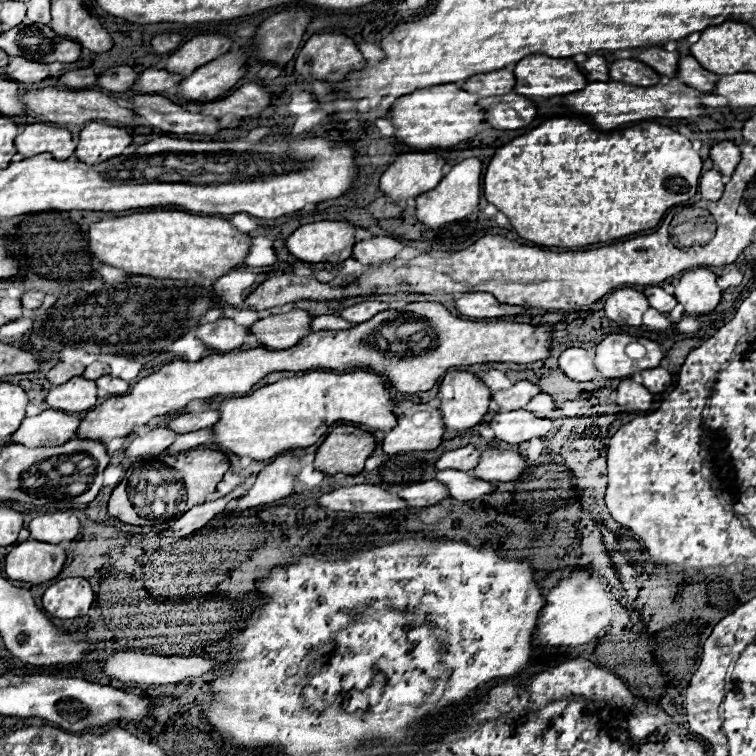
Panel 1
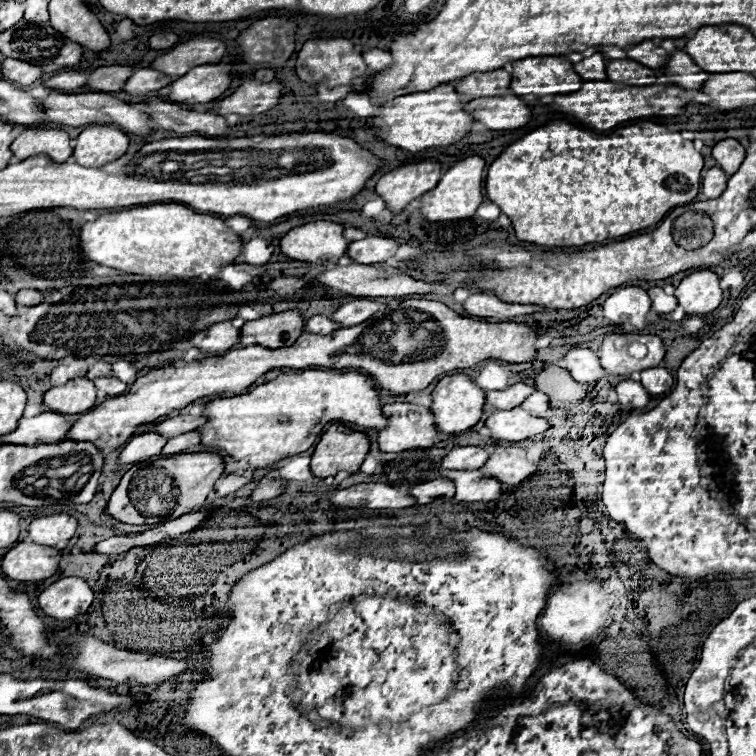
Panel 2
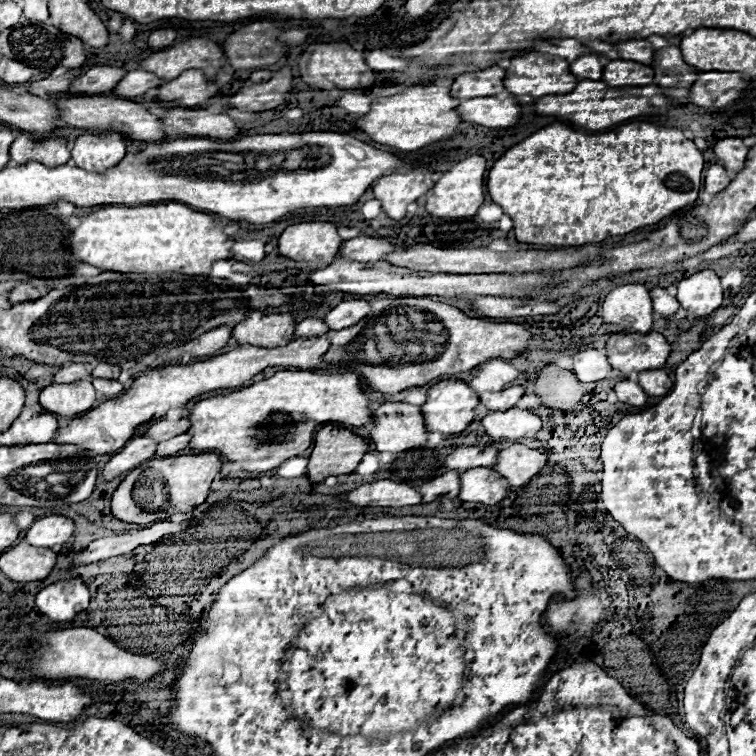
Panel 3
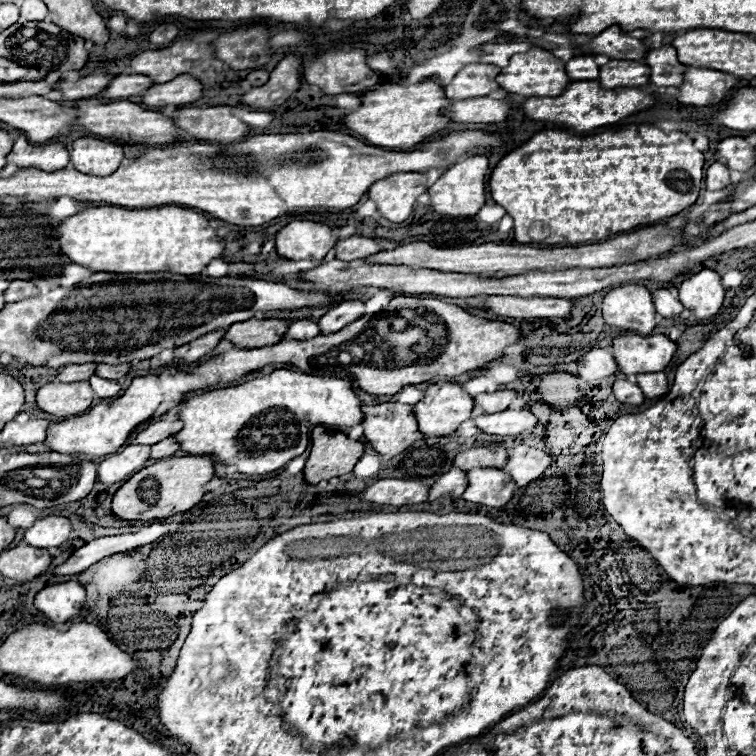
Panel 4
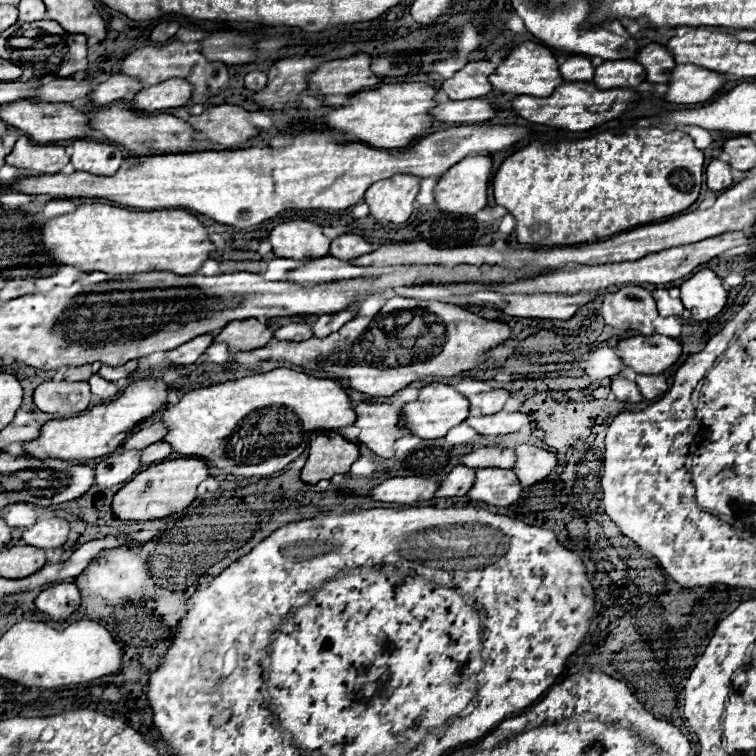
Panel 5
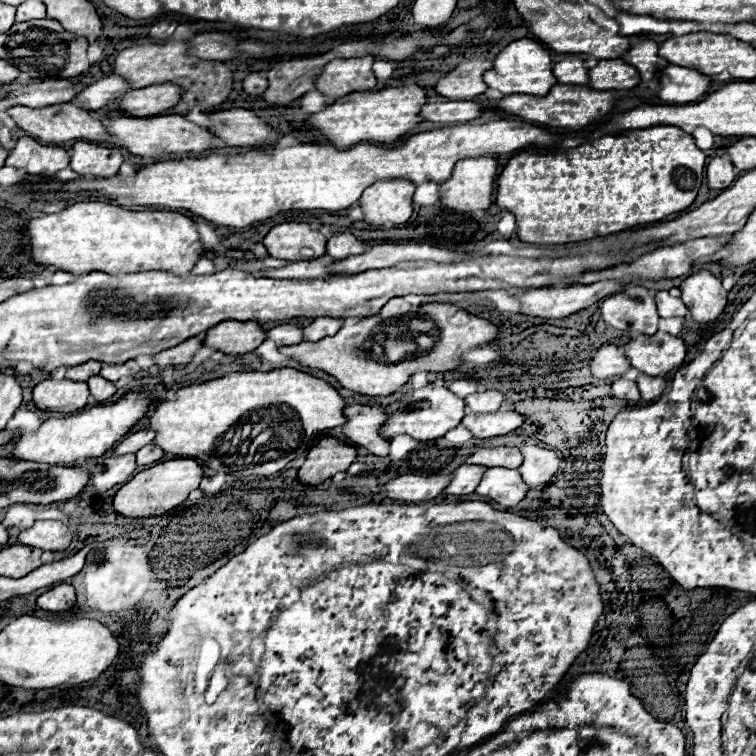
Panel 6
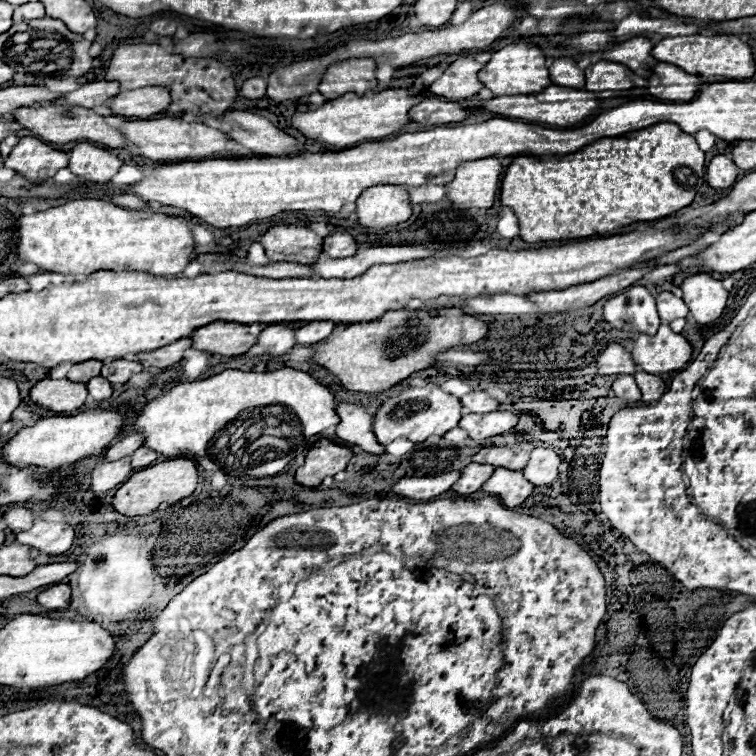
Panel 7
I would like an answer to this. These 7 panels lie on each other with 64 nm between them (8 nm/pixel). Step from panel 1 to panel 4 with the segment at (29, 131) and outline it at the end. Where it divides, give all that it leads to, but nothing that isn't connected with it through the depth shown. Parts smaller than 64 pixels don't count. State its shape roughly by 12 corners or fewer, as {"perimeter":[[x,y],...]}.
{"perimeter":[[14,142],[8,162],[18,168],[62,170],[70,162],[66,146]]}

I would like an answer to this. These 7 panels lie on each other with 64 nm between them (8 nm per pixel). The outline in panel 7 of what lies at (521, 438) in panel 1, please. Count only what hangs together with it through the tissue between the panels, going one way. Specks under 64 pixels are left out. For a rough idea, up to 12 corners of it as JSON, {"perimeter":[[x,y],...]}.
{"perimeter":[[504,410],[464,414],[458,426],[476,442],[510,432],[518,416]]}

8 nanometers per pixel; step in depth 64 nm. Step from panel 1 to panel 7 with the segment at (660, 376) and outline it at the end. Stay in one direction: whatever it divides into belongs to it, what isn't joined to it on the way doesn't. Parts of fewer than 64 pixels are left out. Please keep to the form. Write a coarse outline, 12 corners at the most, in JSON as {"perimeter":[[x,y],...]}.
{"perimeter":[[634,374],[642,400],[654,402],[666,392],[660,376]]}

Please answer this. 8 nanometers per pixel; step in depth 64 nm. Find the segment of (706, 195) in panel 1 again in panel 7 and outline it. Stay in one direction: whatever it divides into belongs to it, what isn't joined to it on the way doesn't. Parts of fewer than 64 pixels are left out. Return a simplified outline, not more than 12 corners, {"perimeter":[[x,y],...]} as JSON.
{"perimeter":[[716,154],[706,170],[712,188],[730,188],[738,168],[726,154]]}

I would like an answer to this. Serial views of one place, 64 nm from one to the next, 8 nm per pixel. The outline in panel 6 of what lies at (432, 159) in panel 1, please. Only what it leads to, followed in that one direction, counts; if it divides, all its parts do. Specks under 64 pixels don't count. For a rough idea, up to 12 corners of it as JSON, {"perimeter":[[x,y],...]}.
{"perimeter":[[376,182],[360,198],[364,222],[404,224],[416,186]]}

